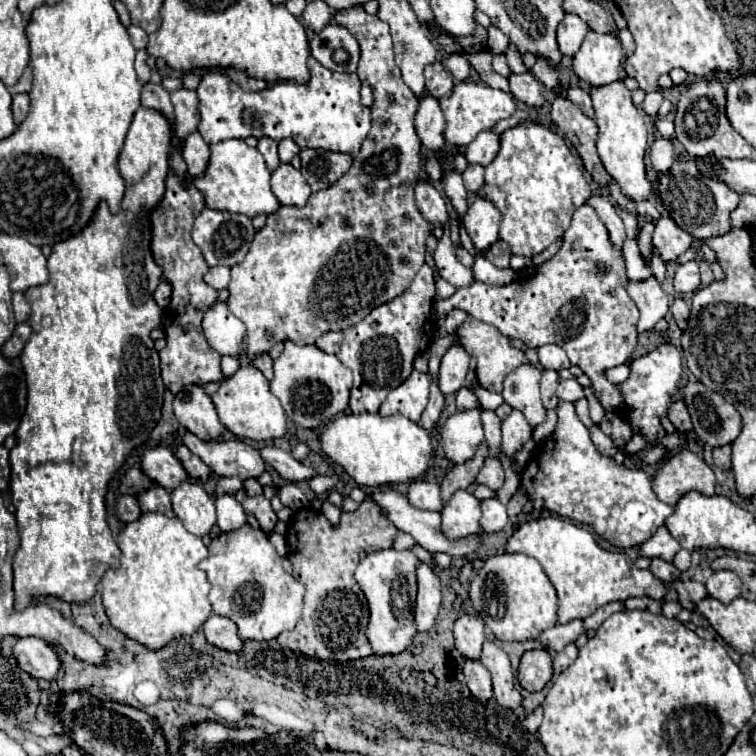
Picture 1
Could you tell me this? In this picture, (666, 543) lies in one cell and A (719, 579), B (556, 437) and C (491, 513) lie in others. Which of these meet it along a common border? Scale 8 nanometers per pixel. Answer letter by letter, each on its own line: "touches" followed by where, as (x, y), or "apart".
A: apart
B: touches (650, 535)
C: apart

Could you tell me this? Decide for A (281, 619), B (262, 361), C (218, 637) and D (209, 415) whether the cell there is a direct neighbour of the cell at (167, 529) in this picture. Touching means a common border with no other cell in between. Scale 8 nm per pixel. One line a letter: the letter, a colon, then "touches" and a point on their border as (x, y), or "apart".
A: touches (207, 579)
B: apart
C: touches (206, 619)
D: apart

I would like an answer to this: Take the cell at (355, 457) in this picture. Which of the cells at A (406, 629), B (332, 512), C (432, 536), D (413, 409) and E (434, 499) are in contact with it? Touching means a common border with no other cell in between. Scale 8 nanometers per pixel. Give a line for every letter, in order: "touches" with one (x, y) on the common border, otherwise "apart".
A: apart
B: apart
C: touches (378, 487)
D: touches (398, 414)
E: touches (416, 479)

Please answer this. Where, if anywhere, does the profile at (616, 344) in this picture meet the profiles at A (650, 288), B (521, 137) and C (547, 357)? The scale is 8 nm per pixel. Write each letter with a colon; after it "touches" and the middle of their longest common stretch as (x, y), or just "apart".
A: touches (636, 306)
B: touches (571, 218)
C: touches (559, 347)

